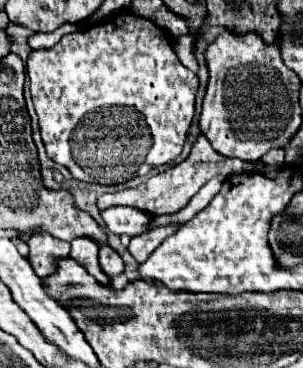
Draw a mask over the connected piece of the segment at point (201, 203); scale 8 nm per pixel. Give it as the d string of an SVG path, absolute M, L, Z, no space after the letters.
M215 176L209 180L199 192L190 200L189 204L173 215L154 216L151 229L158 226L179 225L193 218L204 209L212 198L221 190L224 178Z

